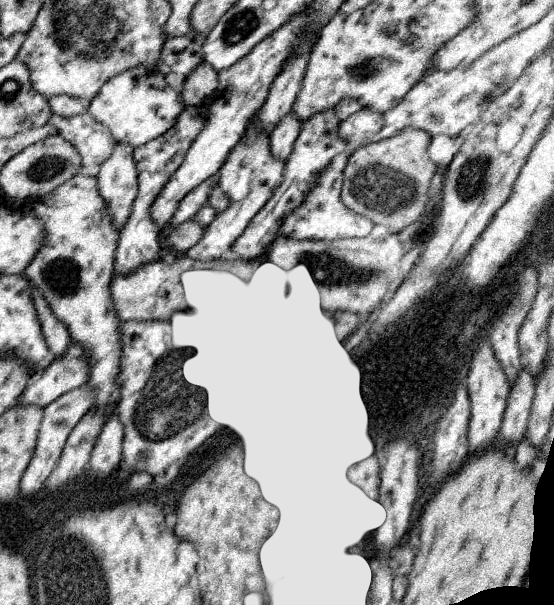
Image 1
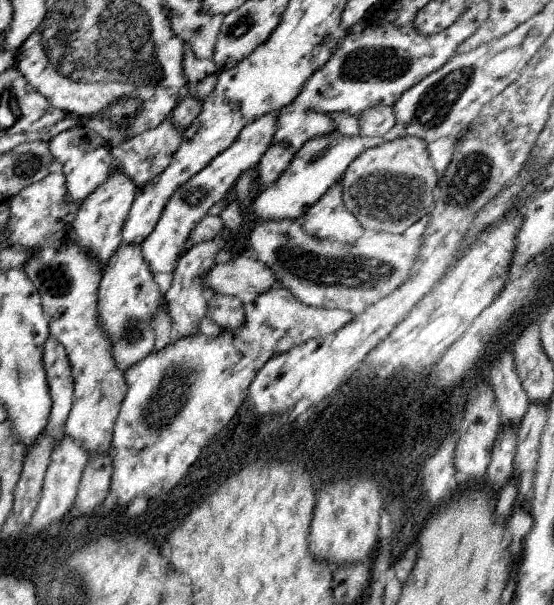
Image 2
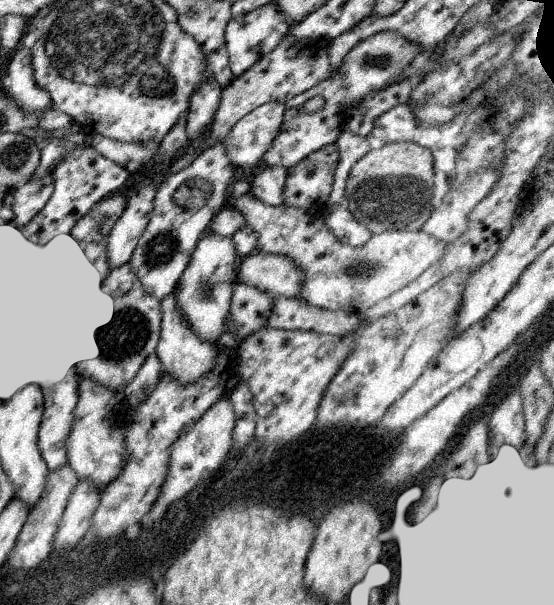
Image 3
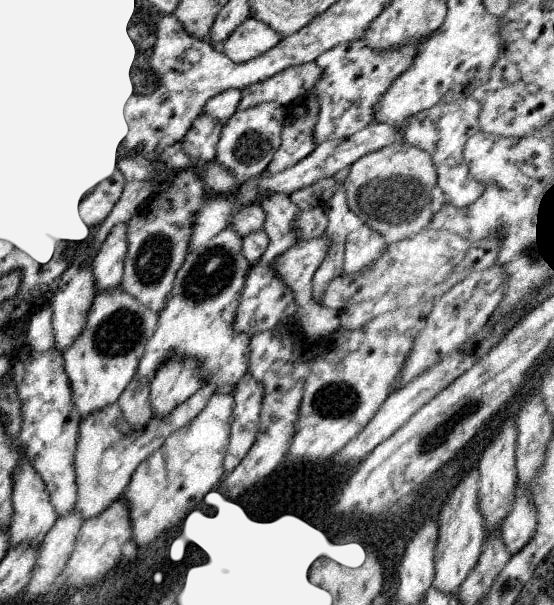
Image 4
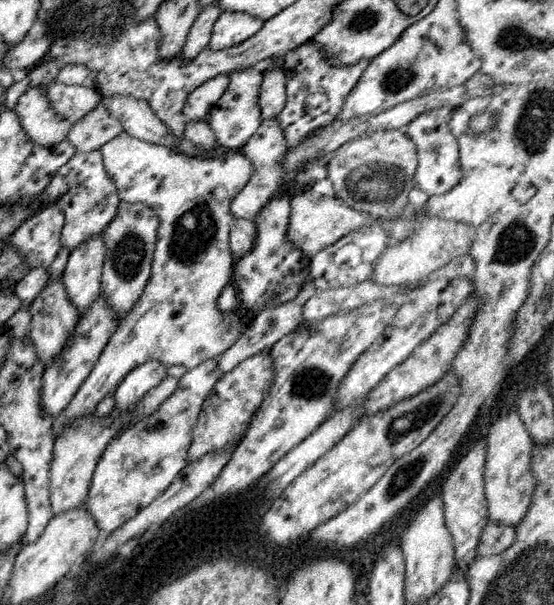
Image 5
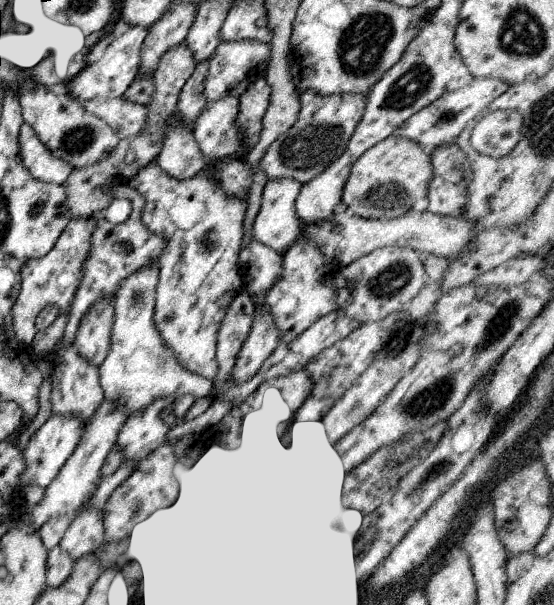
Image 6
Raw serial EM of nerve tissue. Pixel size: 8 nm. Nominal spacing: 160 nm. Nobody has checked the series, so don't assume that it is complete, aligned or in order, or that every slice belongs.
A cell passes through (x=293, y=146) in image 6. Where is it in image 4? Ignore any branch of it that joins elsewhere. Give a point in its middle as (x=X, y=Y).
(x=354, y=77)

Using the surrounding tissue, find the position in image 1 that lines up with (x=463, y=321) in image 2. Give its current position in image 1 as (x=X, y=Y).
(x=463, y=321)

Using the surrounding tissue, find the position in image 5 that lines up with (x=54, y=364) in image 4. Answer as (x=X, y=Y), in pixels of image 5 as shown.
(x=35, y=339)

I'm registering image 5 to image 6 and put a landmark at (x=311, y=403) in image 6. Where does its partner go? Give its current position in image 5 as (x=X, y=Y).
(x=291, y=386)

